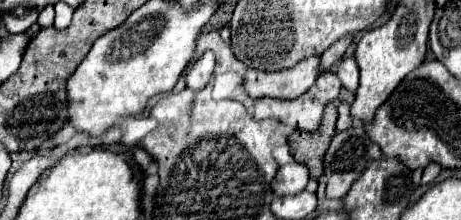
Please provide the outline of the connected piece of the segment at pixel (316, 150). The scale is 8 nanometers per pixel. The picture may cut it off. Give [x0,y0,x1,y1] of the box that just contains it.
[290,103,336,179]

